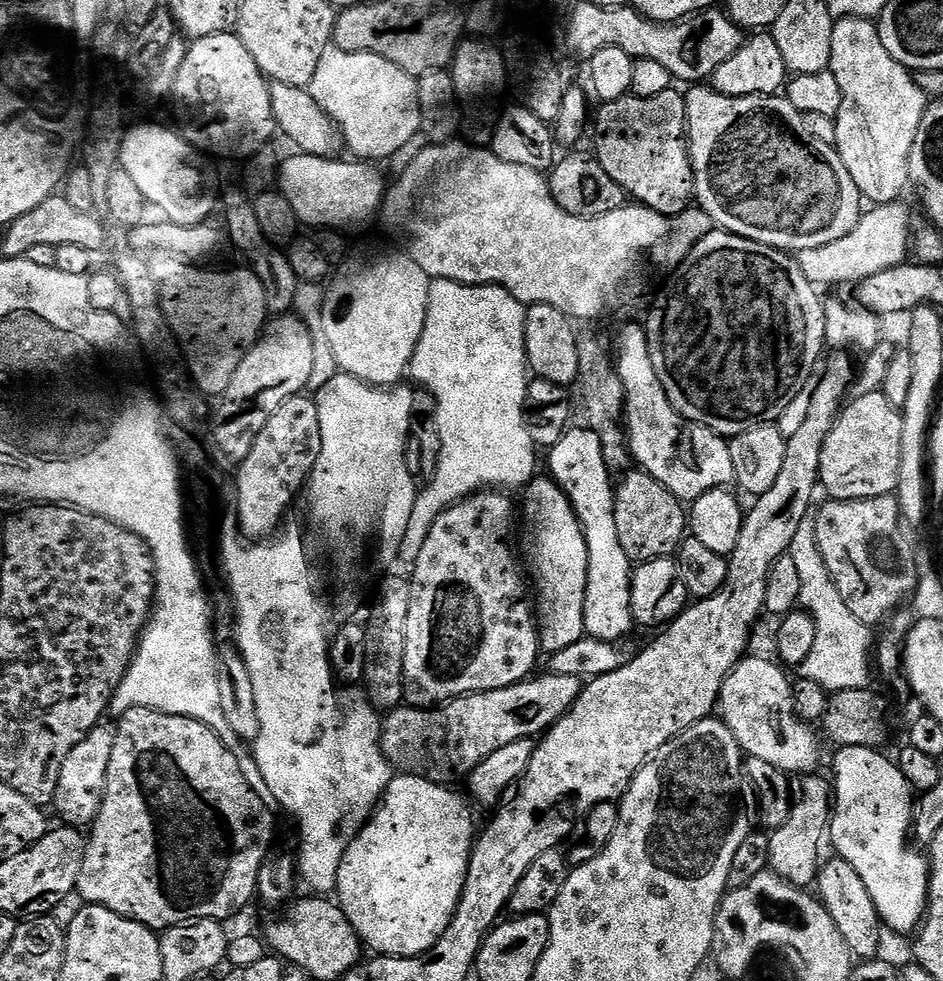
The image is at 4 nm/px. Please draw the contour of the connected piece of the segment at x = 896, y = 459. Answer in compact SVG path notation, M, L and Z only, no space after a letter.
M883 391L853 399L841 411L820 451L819 483L834 500L865 500L895 493L900 477L902 454L901 409L884 396Z

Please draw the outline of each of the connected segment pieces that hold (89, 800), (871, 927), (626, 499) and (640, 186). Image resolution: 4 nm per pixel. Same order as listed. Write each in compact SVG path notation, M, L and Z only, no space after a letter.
M98 726L62 762L62 774L58 774L58 790L54 801L54 809L61 816L65 825L83 829L91 825L104 801L106 790L106 770L110 766L110 750L114 746L114 732L111 727Z
M839 858L825 859L814 885L818 899L824 909L834 918L834 926L838 926L838 934L846 938L846 946L850 946L853 957L857 961L875 960L881 955L880 932L882 921L874 906L874 898L870 898L870 890L866 890L866 882L858 878L858 870L850 866L850 862Z
M639 470L625 471L615 489L614 526L618 526L618 542L622 542L622 550L626 550L628 559L636 564L644 564L654 558L675 557L686 539L688 528L688 517L682 501L670 494L662 482Z
M675 87L654 98L626 95L595 109L596 149L594 155L602 170L618 182L637 205L663 216L677 216L693 207L696 195L692 159L688 153L686 96Z

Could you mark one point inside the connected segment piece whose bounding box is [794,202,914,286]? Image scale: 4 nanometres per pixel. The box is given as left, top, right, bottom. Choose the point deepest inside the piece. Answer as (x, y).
(880, 240)

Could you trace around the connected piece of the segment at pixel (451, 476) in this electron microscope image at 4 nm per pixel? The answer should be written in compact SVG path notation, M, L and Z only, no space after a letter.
M432 280L430 294L428 295L428 309L426 310L426 326L422 330L422 338L414 350L410 376L413 376L419 387L427 390L436 399L436 417L438 418L438 434L442 434L442 454L438 458L436 472L427 481L428 485L421 487L416 493L414 510L410 510L410 522L406 525L406 534L402 534L400 543L399 563L415 565L418 554L422 554L422 545L426 542L426 534L430 534L430 526L452 504L473 496L481 490L509 490L508 488L520 488L532 483L536 472L536 455L538 449L530 438L530 430L526 430L526 418L524 417L524 403L526 402L526 390L530 379L528 355L524 349L524 313L525 305L521 304L514 294L510 294L505 288L499 288L497 284L459 284L453 280Z

